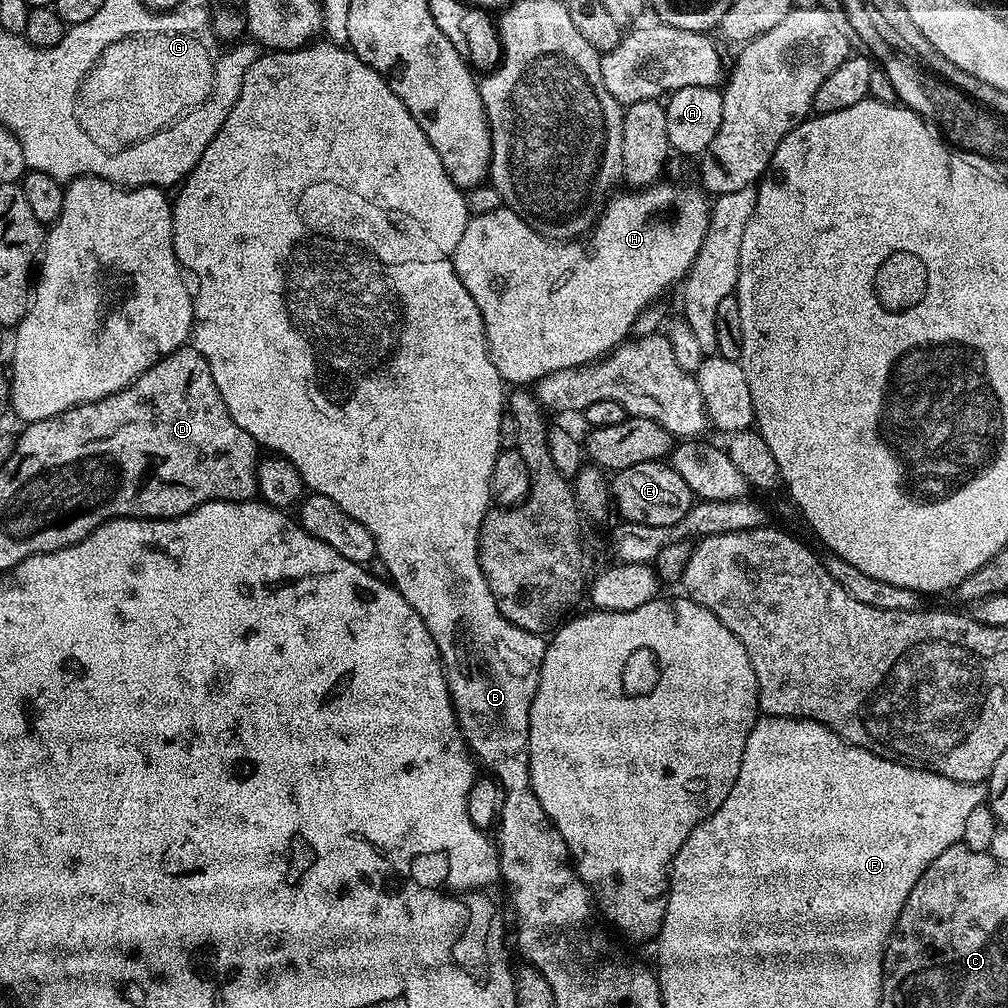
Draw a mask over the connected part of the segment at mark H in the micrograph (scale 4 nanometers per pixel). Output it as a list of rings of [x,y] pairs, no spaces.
[[[620,194],[613,195],[605,207],[594,231],[591,233],[592,245],[583,248],[580,242],[553,242],[540,236],[518,214],[511,212],[509,208],[497,206],[481,216],[473,215],[468,221],[466,230],[458,242],[458,246],[452,255],[452,265],[470,298],[474,298],[474,306],[482,314],[484,323],[484,337],[488,340],[488,356],[494,362],[500,377],[509,385],[528,384],[533,385],[546,374],[554,374],[554,370],[566,370],[574,366],[590,364],[593,360],[599,360],[601,356],[612,351],[618,344],[623,344],[629,339],[632,327],[638,314],[648,304],[657,301],[660,295],[667,290],[671,284],[679,285],[684,277],[688,275],[690,266],[702,246],[702,238],[708,229],[708,213],[710,204],[704,196],[699,200],[623,200]]]

